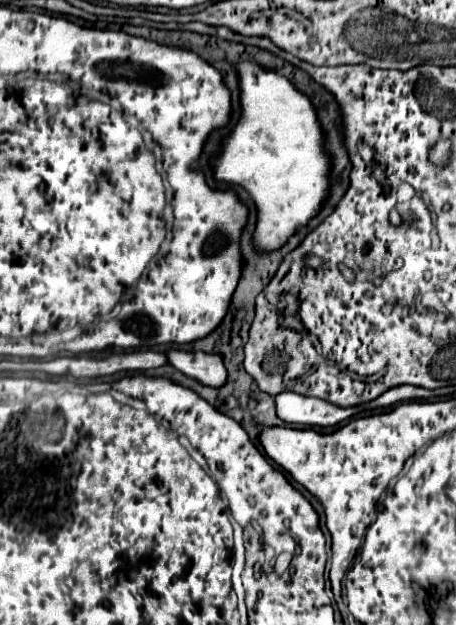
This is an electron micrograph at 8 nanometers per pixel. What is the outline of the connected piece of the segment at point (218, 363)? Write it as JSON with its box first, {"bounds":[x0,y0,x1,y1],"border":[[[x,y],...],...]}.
{"bounds":[167,349,227,387],"border":[[[169,349],[167,363],[173,365],[183,375],[193,377],[209,387],[221,387],[227,381],[227,369],[219,355],[211,355],[203,351]]]}

